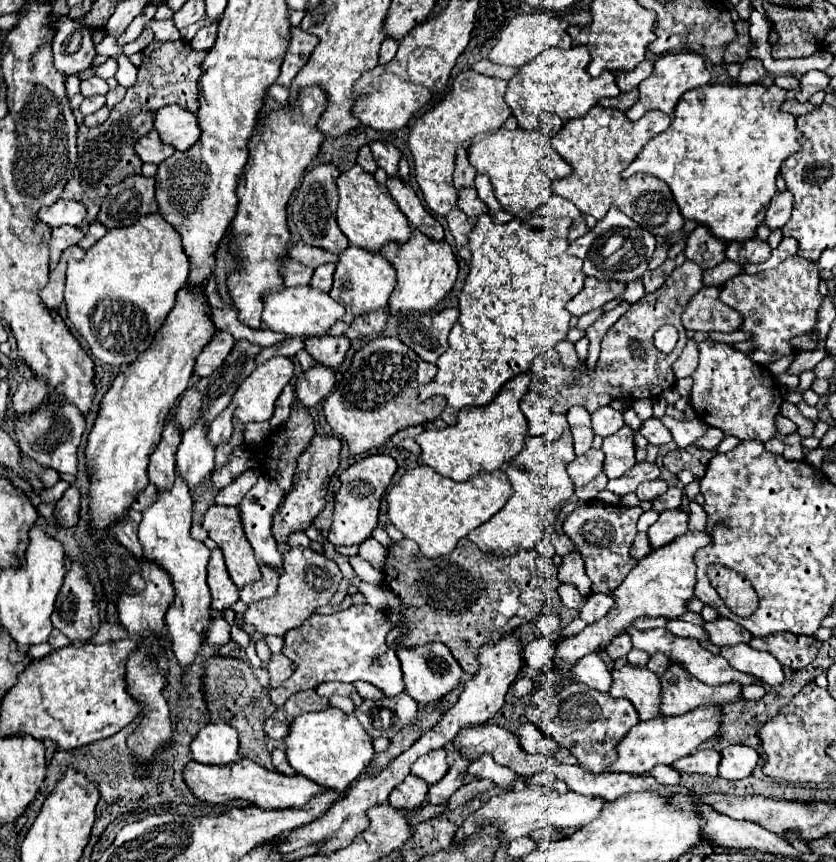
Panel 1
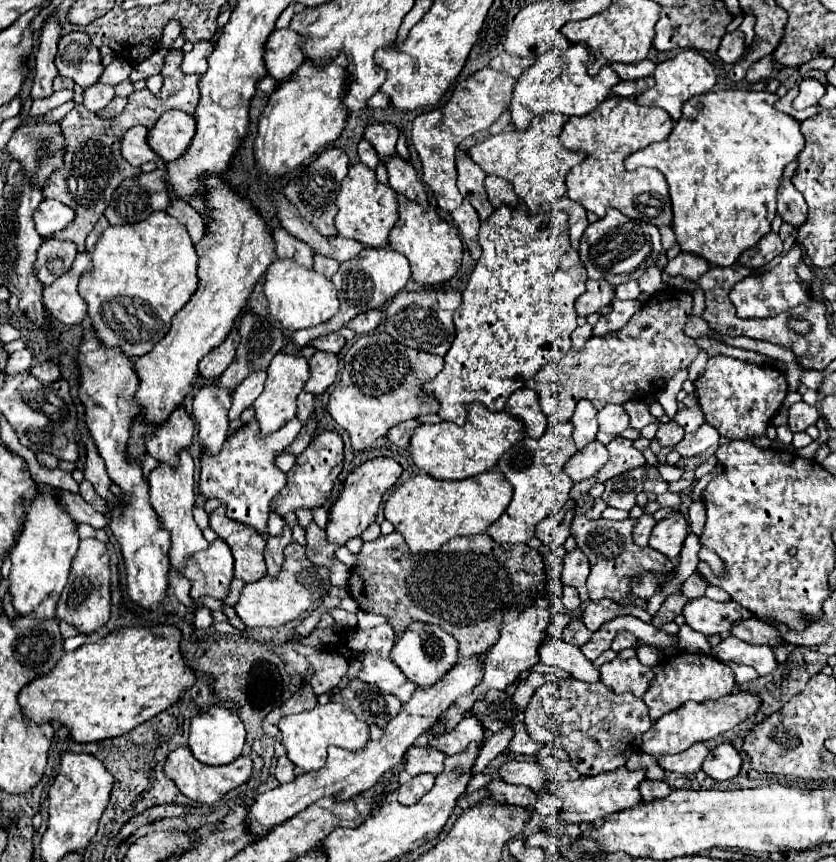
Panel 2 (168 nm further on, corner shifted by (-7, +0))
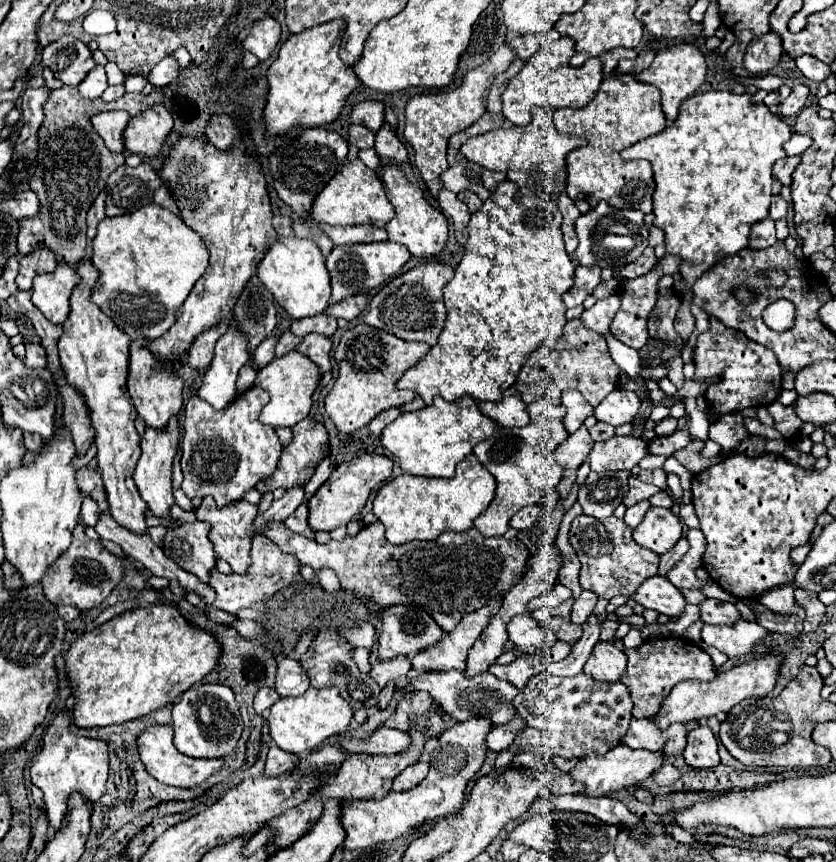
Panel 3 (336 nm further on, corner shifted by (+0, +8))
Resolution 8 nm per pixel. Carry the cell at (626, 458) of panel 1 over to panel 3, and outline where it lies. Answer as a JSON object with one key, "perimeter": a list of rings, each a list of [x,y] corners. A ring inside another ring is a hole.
{"perimeter":[[[612,436],[610,440],[596,442],[588,462],[594,472],[632,470],[648,454],[648,444],[634,436]]]}

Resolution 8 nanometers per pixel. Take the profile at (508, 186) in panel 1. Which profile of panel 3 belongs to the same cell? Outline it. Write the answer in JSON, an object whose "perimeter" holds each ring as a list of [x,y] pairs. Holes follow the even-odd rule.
{"perimeter":[[[536,106],[532,108],[532,122],[528,126],[500,128],[470,138],[466,144],[462,144],[460,154],[466,160],[488,170],[506,172],[508,180],[518,184],[520,194],[550,198],[550,194],[560,194],[562,190],[566,190],[566,154],[584,144],[586,140],[582,136],[558,134],[552,122],[552,110]]]}

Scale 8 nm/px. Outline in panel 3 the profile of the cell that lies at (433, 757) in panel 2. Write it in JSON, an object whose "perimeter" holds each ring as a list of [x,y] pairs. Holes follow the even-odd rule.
{"perimeter":[[[380,726],[370,738],[348,738],[344,736],[344,740],[340,740],[340,748],[344,752],[368,752],[368,754],[396,754],[396,752],[404,752],[404,748],[408,748],[410,744],[410,736],[406,732],[400,730],[392,730],[386,726]]]}

